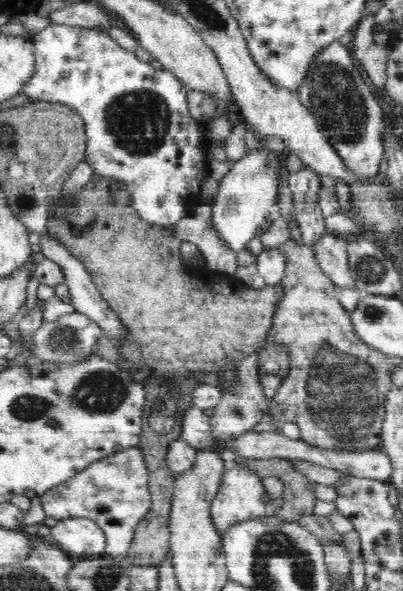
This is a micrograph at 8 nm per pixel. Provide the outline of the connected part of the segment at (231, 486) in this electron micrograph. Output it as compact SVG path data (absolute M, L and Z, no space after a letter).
M240 460L236 461L236 465L224 473L223 486L220 487L219 494L216 495L211 506L212 523L216 526L216 533L220 534L220 537L223 537L232 526L239 525L240 522L246 522L250 518L262 518L274 511L274 508L265 505L265 501L263 501L267 493L263 479L249 467L245 467L245 463L241 463Z

